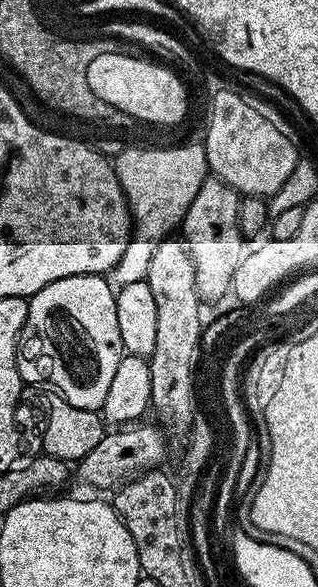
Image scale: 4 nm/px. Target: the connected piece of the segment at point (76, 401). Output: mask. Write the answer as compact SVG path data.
M100 274L58 278L27 297L27 302L26 322L16 344L21 381L25 385L53 384L70 406L103 409L118 362L126 354L122 334L118 334L113 285Z

